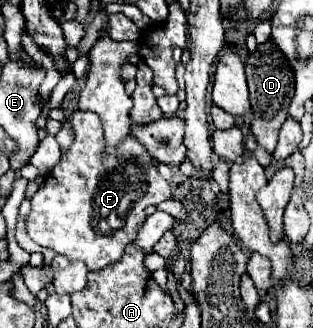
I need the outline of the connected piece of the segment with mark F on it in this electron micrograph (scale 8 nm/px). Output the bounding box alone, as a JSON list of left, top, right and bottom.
[27,112,171,270]

